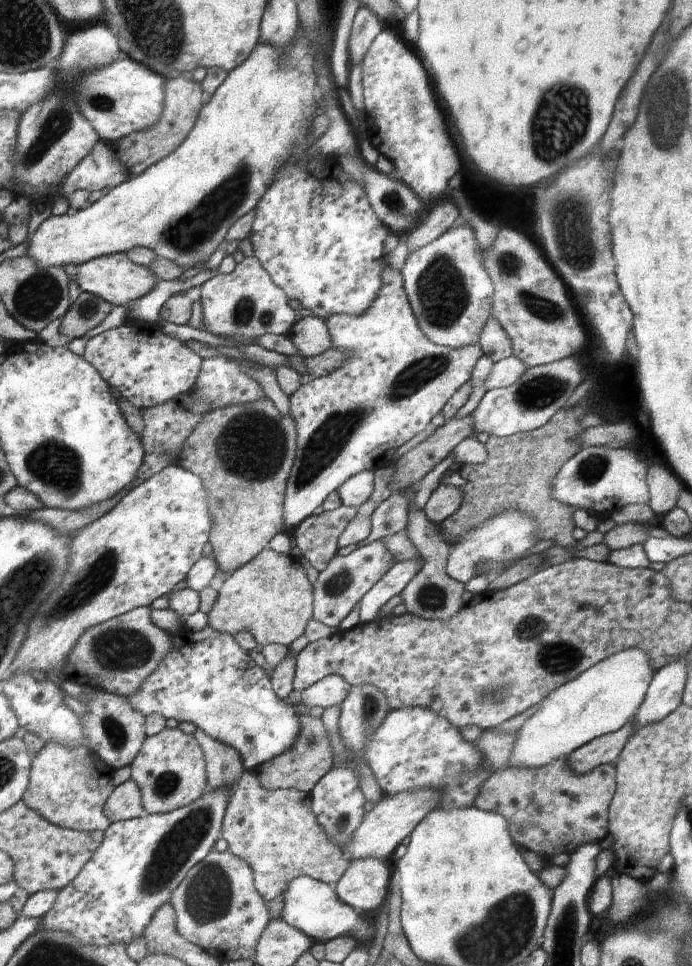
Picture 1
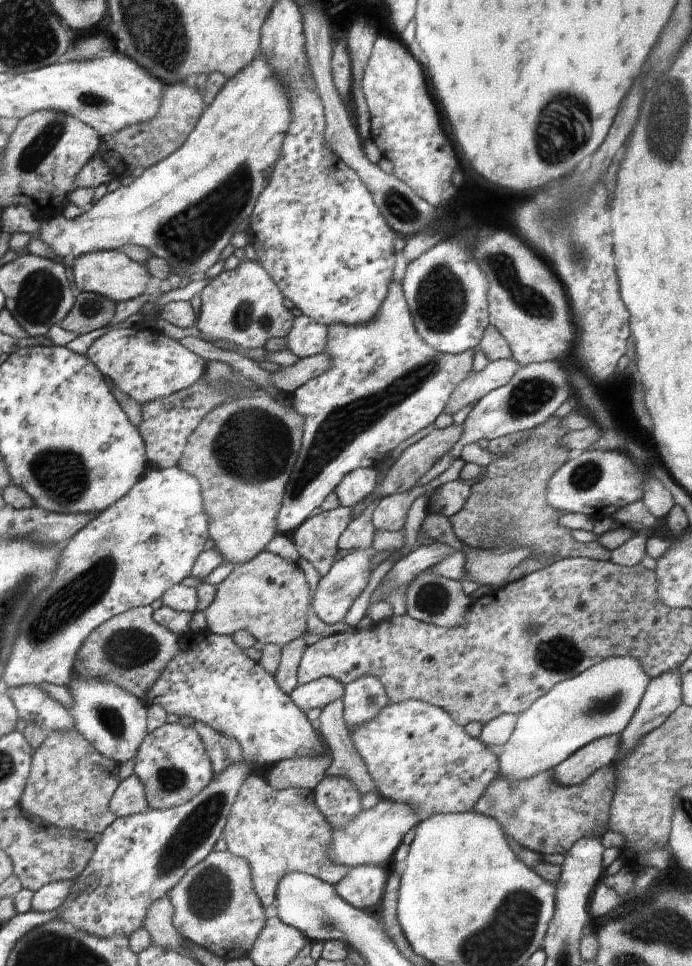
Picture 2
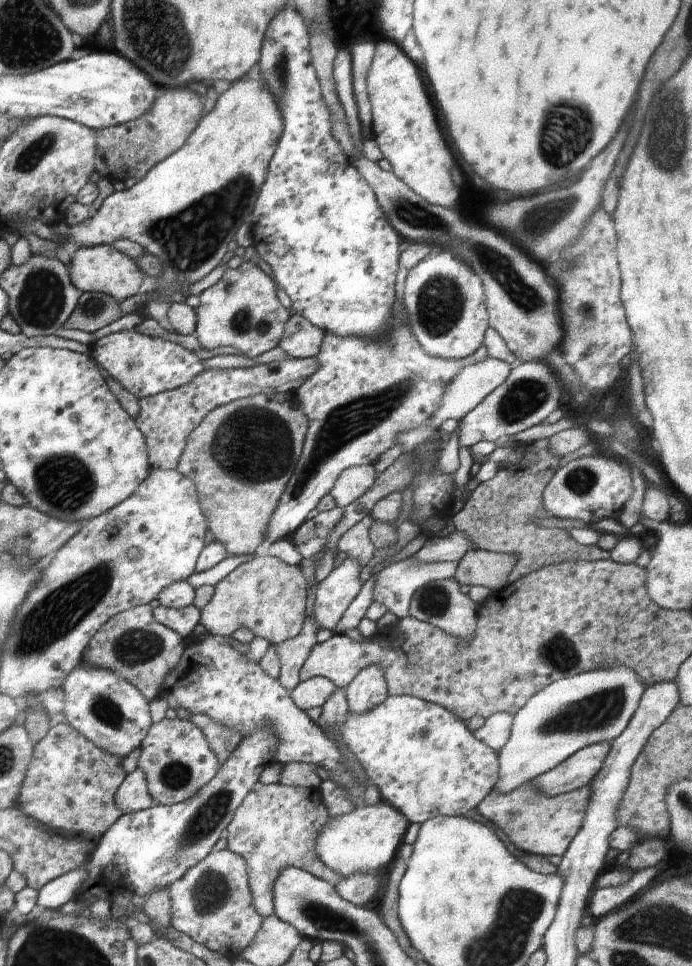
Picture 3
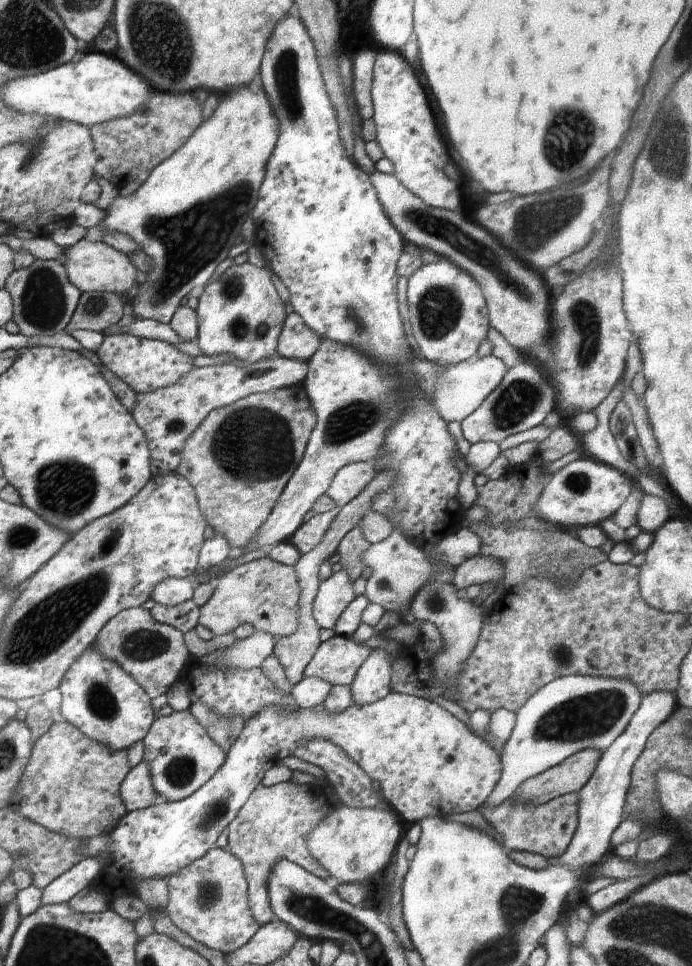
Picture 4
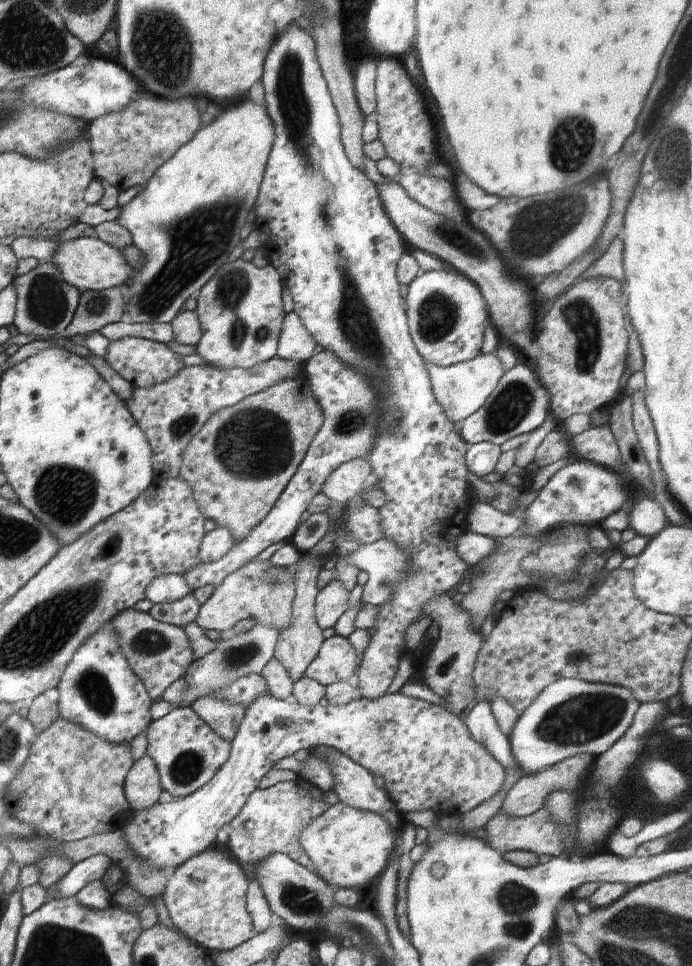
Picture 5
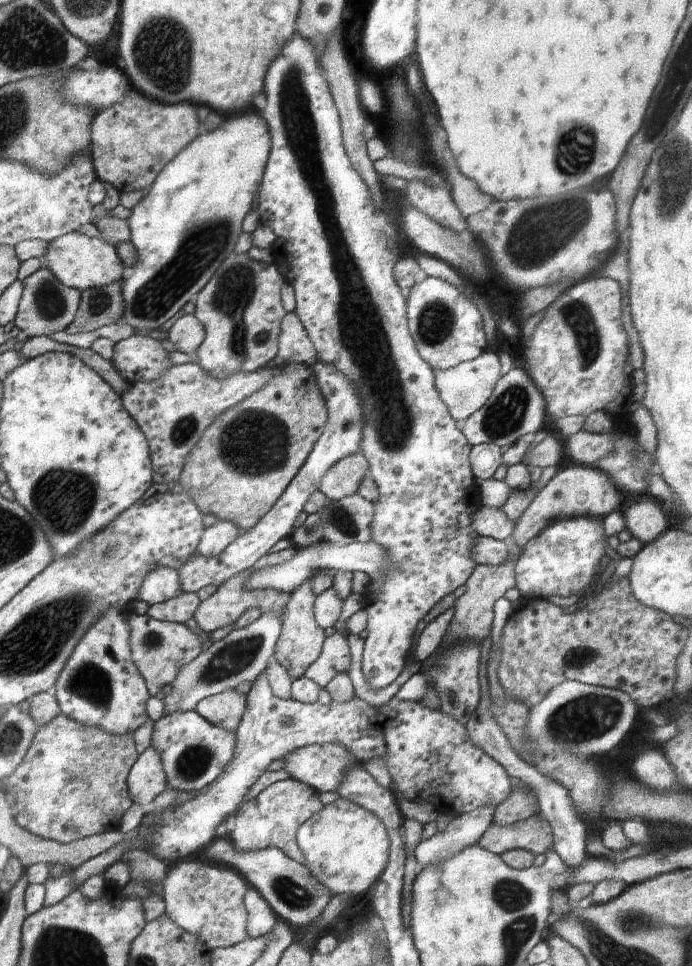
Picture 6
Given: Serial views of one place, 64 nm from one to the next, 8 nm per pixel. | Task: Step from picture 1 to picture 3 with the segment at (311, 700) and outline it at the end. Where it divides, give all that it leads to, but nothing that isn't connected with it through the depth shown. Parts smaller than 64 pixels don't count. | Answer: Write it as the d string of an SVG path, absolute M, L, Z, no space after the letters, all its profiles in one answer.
M314 677L300 684L290 693L292 700L303 711L322 706L336 690L341 690L328 678Z

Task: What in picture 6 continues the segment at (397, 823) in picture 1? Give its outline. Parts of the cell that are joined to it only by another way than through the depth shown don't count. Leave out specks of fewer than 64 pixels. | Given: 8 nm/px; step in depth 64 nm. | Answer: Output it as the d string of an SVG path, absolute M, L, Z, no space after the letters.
M338 798L330 804L325 804L320 812L316 812L298 828L296 842L304 856L304 865L316 878L317 882L328 888L332 895L358 896L368 891L370 886L379 880L389 859L390 840L386 826L369 810L356 806L345 798Z

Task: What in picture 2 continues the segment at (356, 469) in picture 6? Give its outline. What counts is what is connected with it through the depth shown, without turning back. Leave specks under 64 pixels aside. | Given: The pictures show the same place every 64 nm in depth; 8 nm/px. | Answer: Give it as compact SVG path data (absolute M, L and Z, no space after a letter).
M358 468L350 472L336 486L333 492L336 493L340 507L351 507L364 500L372 494L378 482L378 470L375 468Z

